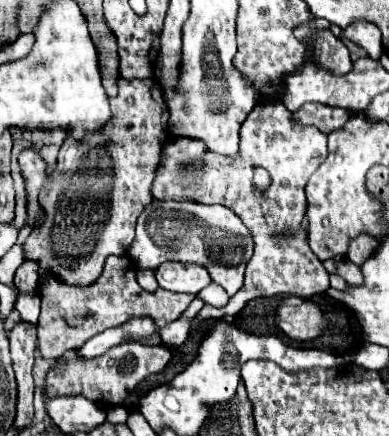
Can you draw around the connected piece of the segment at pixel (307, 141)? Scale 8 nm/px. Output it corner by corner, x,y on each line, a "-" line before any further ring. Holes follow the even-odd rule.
266,103
256,105
242,123
240,129
240,153
236,157
222,157
206,149
206,145
198,139
188,137
176,137
170,139
168,145
162,149
162,159
156,169
156,179
152,183
152,195
156,199
176,199
176,201
196,201
196,203
218,203
228,209
232,209
242,223
250,229
254,241
254,255
246,267
246,277
242,289
230,297
228,305
222,308
204,305
202,311
190,321
190,331
200,331
208,325
210,319
221,319
225,315
238,315
246,303
254,297
270,297
278,293
298,295
302,299
310,299
316,293
322,293
328,289
328,271
320,263
318,257
314,257
312,249
308,247
307,231
300,228
300,221
304,219
307,209
307,199
304,195
306,181
310,175
326,161
326,135
316,127
300,127
292,123
292,113
280,103
-
254,167
266,167
270,171
272,183
266,191
260,191
252,183

